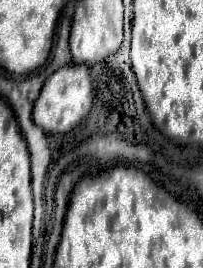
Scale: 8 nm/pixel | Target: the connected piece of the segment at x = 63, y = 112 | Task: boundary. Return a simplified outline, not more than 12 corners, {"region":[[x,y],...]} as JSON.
{"region":[[87,65],[57,69],[43,85],[33,121],[69,133],[91,109]]}

